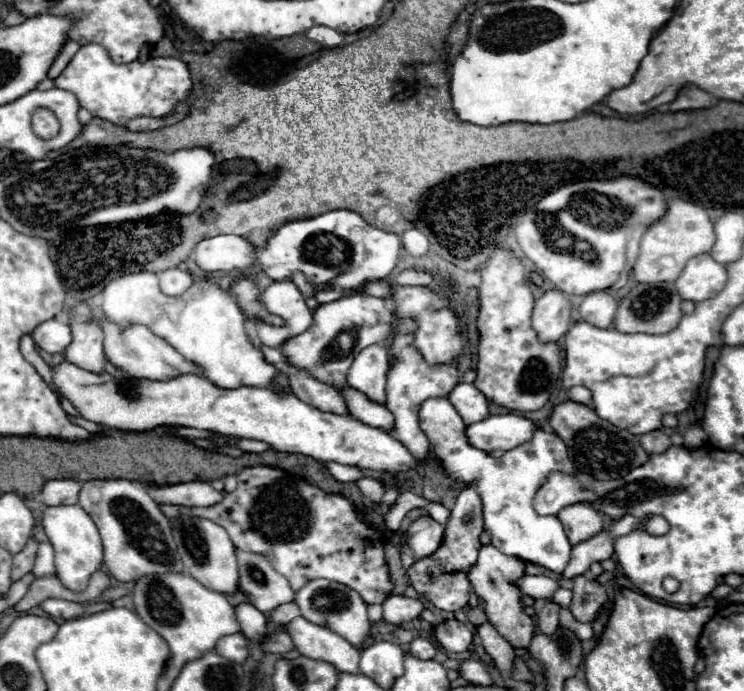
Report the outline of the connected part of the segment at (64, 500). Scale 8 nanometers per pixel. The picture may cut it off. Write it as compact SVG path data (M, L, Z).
M60 478L60 480L48 480L44 484L44 490L40 494L40 500L46 506L58 506L58 504L78 504L78 492L82 488L82 482Z

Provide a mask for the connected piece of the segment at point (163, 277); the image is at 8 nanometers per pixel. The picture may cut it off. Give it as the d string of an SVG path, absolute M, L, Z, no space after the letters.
M170 268L160 272L160 288L166 296L180 296L182 292L186 292L186 288L190 288L190 284L192 276L182 268Z

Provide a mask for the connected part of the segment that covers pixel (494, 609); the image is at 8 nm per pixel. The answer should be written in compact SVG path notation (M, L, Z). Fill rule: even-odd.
M486 544L486 546L480 548L478 560L468 572L468 580L474 588L474 592L486 602L484 610L486 610L486 616L488 616L490 624L515 648L528 648L535 630L534 619L524 612L521 603L522 594L512 584L522 574L524 574L524 562L514 558L514 556L502 554L492 544ZM524 618L529 620L524 620Z

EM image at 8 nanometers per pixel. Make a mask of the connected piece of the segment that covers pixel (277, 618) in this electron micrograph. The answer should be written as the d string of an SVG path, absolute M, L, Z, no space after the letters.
M294 602L290 604L280 604L278 608L274 608L274 612L270 612L270 620L274 624L288 624L292 618L296 618L300 612L298 612L298 606Z

